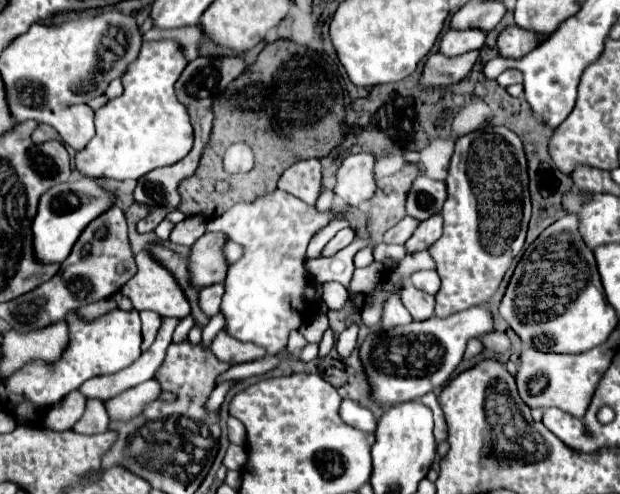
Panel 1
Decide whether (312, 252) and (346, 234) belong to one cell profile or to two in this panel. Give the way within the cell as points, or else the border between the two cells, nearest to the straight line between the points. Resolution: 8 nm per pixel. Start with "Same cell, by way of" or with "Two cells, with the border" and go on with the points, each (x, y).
Two cells, with the border (320, 257), (320, 253), (322, 253), (326, 243), (338, 231), (346, 229), (346, 227), (350, 228)

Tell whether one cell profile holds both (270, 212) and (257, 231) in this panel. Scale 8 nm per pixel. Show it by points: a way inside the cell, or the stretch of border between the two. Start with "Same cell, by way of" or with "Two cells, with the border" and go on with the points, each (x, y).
Same cell, by way of (270, 226)

